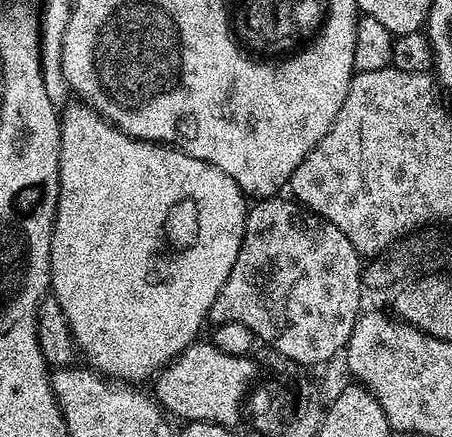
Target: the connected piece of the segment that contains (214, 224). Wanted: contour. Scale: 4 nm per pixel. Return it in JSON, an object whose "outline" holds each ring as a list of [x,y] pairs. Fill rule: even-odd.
{"outline":[[[88,104],[69,105],[60,114],[61,150],[59,151],[59,191],[57,192],[57,214],[53,220],[51,253],[49,255],[49,283],[52,300],[63,311],[69,332],[73,334],[74,346],[86,357],[88,364],[106,378],[118,377],[121,383],[145,381],[161,372],[170,361],[174,361],[188,347],[198,340],[197,332],[207,325],[207,318],[231,267],[235,267],[235,255],[243,243],[247,197],[240,187],[219,167],[203,159],[195,159],[172,145],[156,141],[141,141],[138,137],[124,133],[122,129],[105,120]]]}

